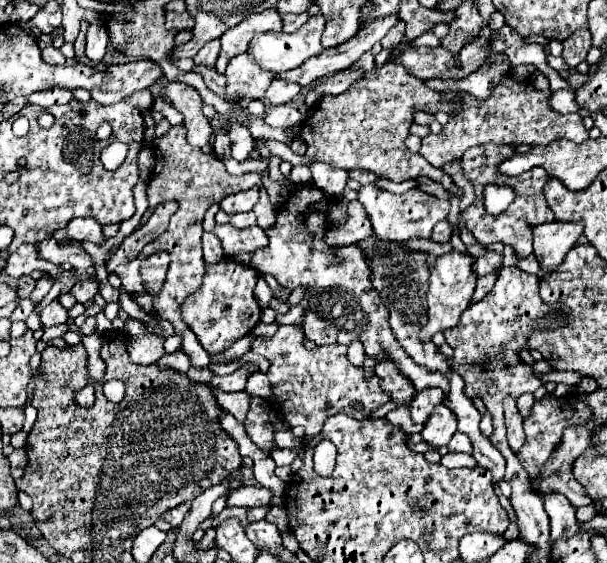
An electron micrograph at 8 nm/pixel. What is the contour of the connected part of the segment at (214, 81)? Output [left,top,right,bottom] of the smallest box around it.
[193,67,239,101]

